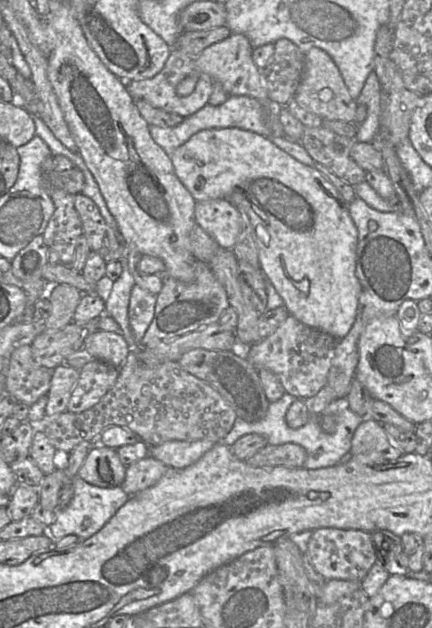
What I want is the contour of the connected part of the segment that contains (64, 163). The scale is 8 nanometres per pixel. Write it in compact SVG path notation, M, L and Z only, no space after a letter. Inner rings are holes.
M50 154L42 165L42 185L51 197L55 210L51 216L42 236L49 250L54 250L59 256L59 262L69 265L74 257L78 238L83 234L83 227L79 215L75 209L75 196L81 193L84 184L82 171L69 159L60 154Z

